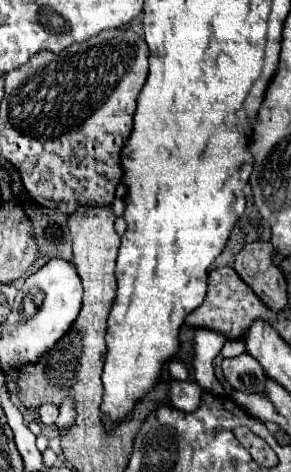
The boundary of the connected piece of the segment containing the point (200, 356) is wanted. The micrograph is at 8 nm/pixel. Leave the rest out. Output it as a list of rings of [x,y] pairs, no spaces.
[[[197,329],[195,333],[195,379],[203,391],[227,395],[223,385],[219,385],[219,379],[213,373],[213,359],[221,351],[227,337],[221,333],[209,331],[209,329]]]

